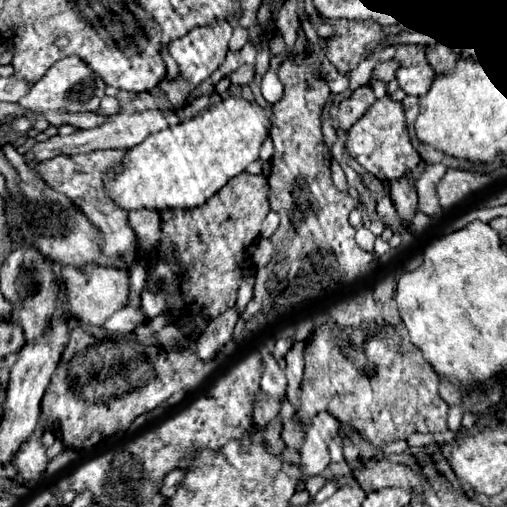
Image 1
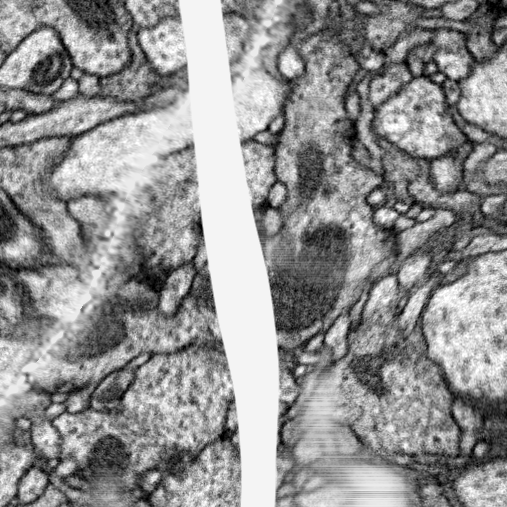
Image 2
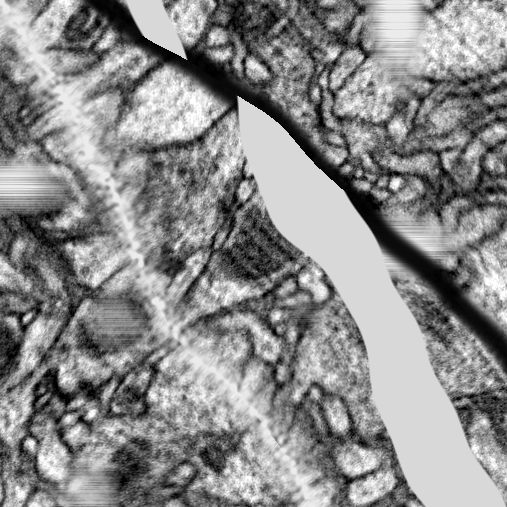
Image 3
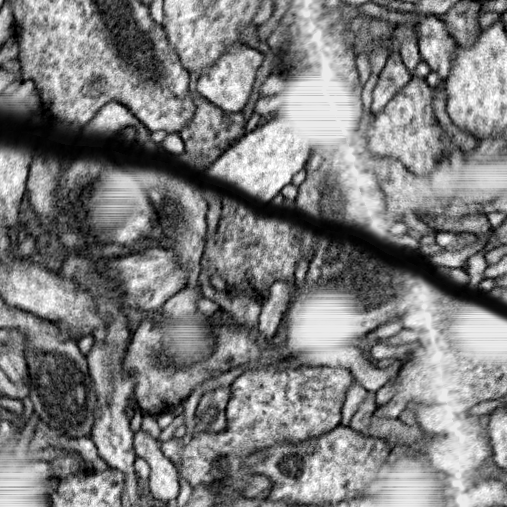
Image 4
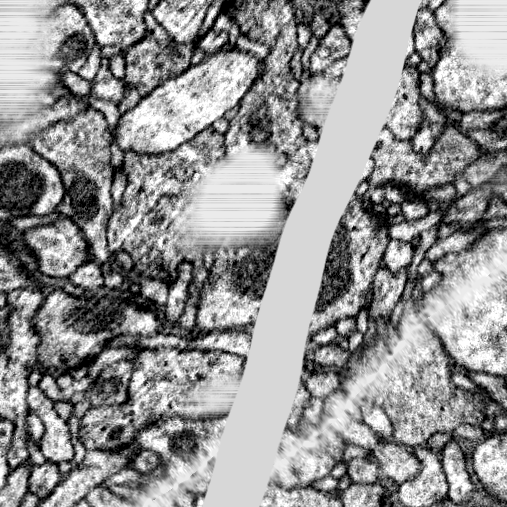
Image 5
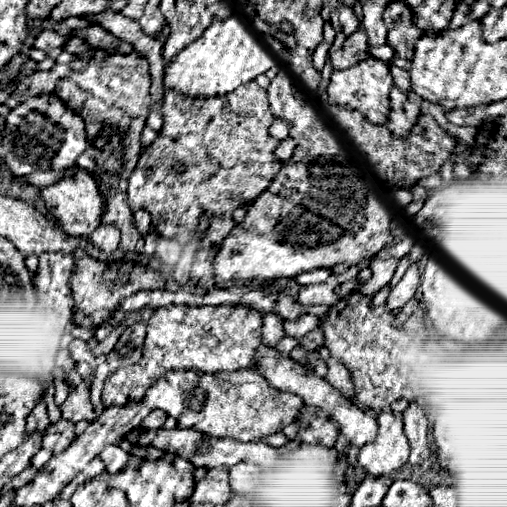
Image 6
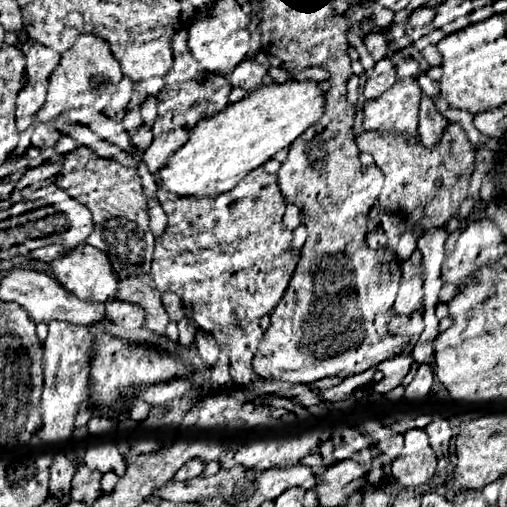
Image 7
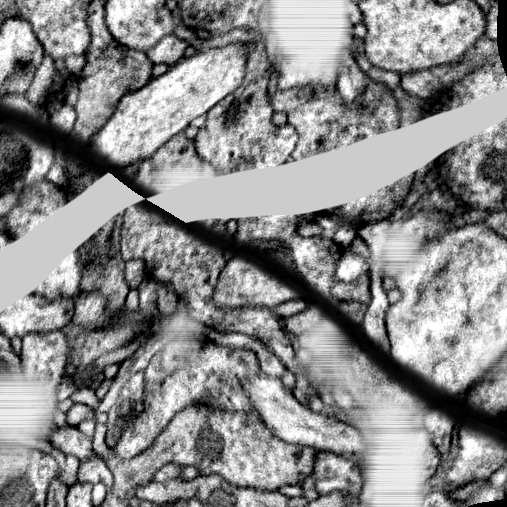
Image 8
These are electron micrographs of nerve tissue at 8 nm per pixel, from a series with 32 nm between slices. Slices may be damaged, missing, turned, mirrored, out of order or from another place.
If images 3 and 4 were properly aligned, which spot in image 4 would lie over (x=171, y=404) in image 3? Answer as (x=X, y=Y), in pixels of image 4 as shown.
(x=250, y=419)

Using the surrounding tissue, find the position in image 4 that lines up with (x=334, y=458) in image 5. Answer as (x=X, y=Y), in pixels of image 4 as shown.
(x=379, y=461)

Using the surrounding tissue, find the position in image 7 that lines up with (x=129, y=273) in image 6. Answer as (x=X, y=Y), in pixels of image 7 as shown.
(x=161, y=354)

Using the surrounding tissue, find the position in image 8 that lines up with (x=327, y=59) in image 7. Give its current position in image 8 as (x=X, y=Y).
(x=248, y=21)

